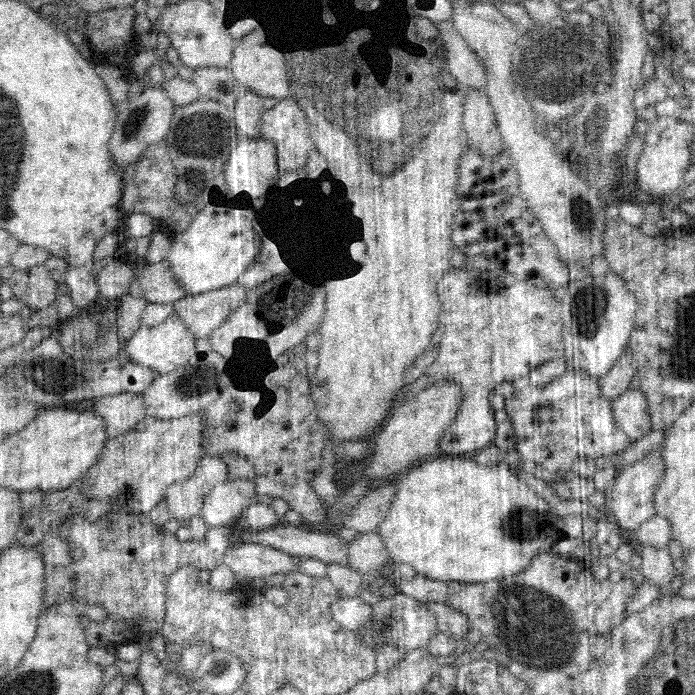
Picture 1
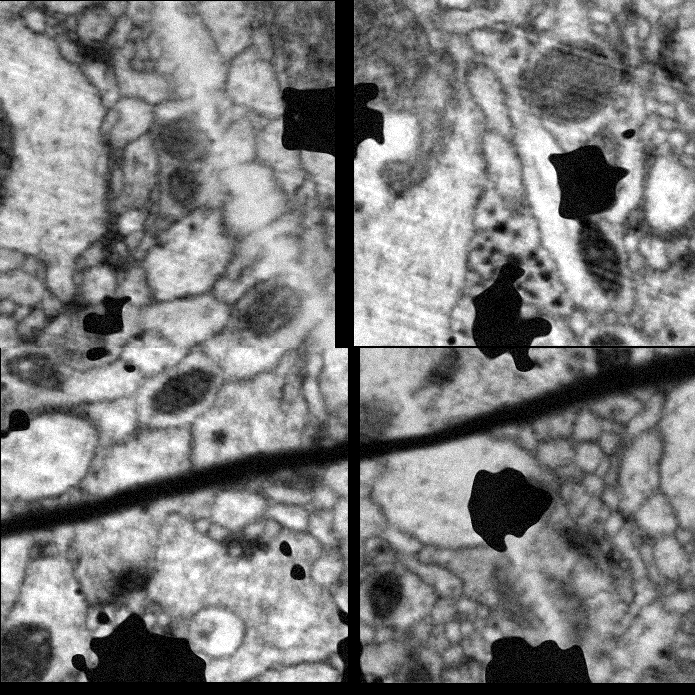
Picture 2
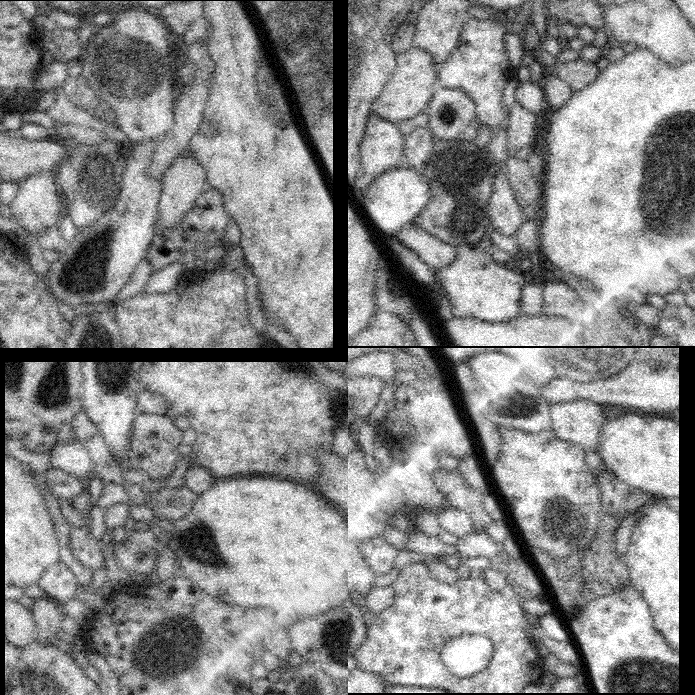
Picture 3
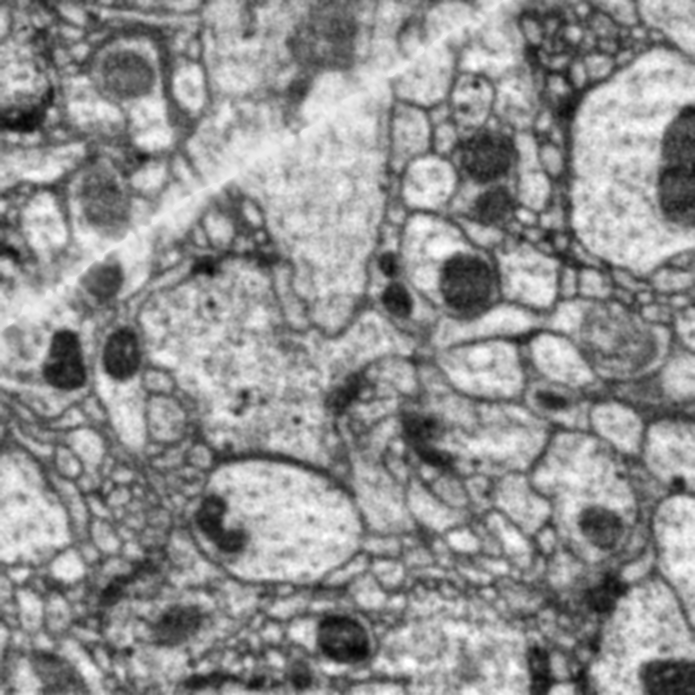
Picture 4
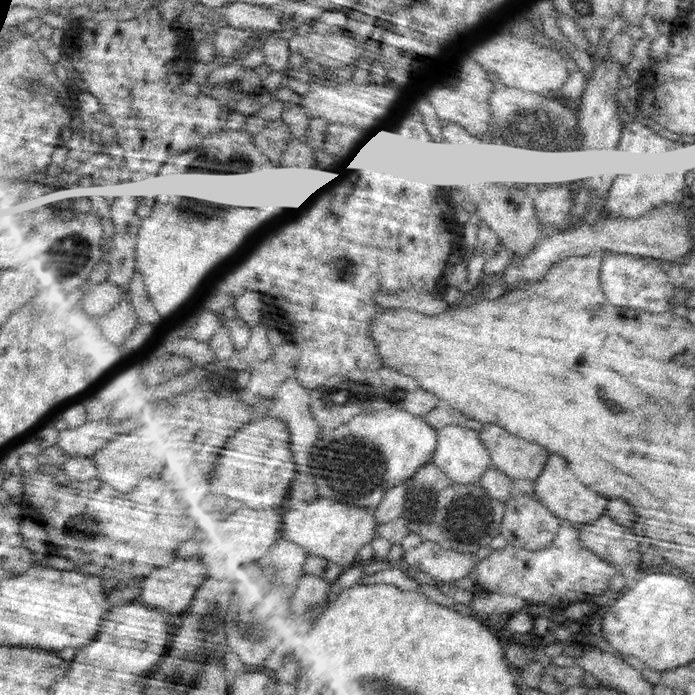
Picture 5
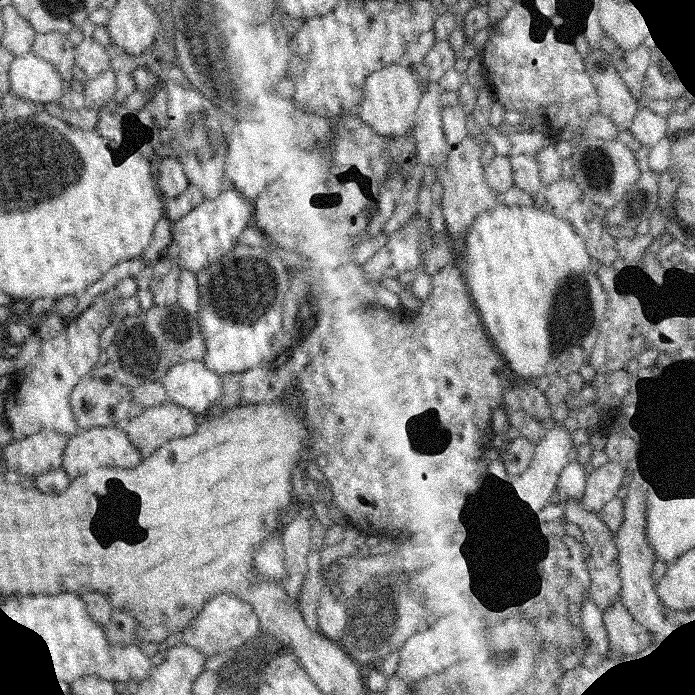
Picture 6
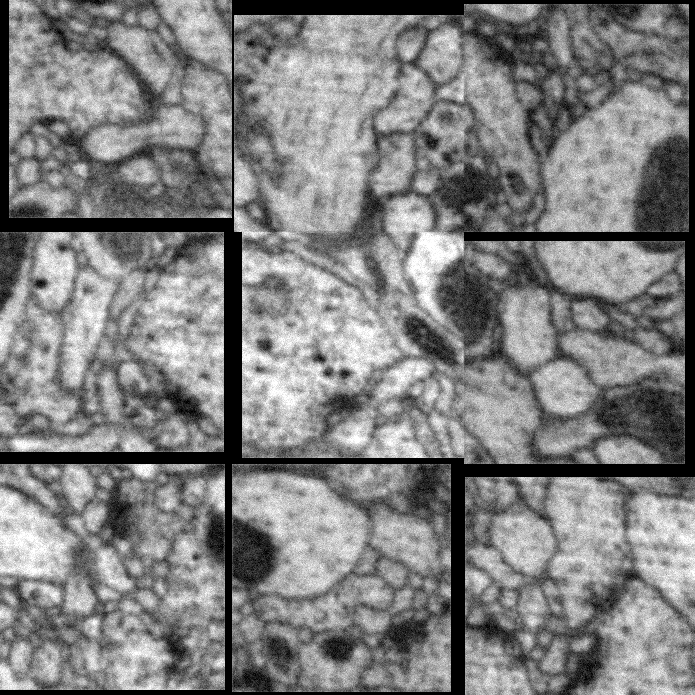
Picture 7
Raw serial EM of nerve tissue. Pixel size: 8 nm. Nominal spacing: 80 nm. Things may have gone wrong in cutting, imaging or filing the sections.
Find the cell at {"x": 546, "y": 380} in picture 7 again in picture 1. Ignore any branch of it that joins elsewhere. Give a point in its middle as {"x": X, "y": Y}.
{"x": 163, "y": 348}

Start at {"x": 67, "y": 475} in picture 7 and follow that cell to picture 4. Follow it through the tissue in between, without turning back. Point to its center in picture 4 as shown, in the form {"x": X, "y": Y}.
{"x": 89, "y": 446}

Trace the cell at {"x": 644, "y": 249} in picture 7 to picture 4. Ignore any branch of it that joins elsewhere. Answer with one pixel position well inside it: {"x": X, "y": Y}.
{"x": 658, "y": 166}

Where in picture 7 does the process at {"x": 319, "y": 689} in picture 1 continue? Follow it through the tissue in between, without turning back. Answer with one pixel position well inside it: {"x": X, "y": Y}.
{"x": 476, "y": 670}

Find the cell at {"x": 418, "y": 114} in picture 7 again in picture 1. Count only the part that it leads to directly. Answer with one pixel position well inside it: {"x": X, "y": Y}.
{"x": 260, "y": 68}

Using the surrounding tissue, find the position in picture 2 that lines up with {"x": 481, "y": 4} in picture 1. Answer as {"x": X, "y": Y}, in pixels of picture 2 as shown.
{"x": 493, "y": 18}

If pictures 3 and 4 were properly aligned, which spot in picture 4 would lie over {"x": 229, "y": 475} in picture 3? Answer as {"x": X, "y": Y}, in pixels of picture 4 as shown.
{"x": 232, "y": 453}

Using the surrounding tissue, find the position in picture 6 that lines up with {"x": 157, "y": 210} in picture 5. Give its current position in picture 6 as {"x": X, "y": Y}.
{"x": 588, "y": 274}

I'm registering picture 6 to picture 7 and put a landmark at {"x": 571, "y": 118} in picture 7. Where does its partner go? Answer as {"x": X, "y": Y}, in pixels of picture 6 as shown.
{"x": 29, "y": 298}

